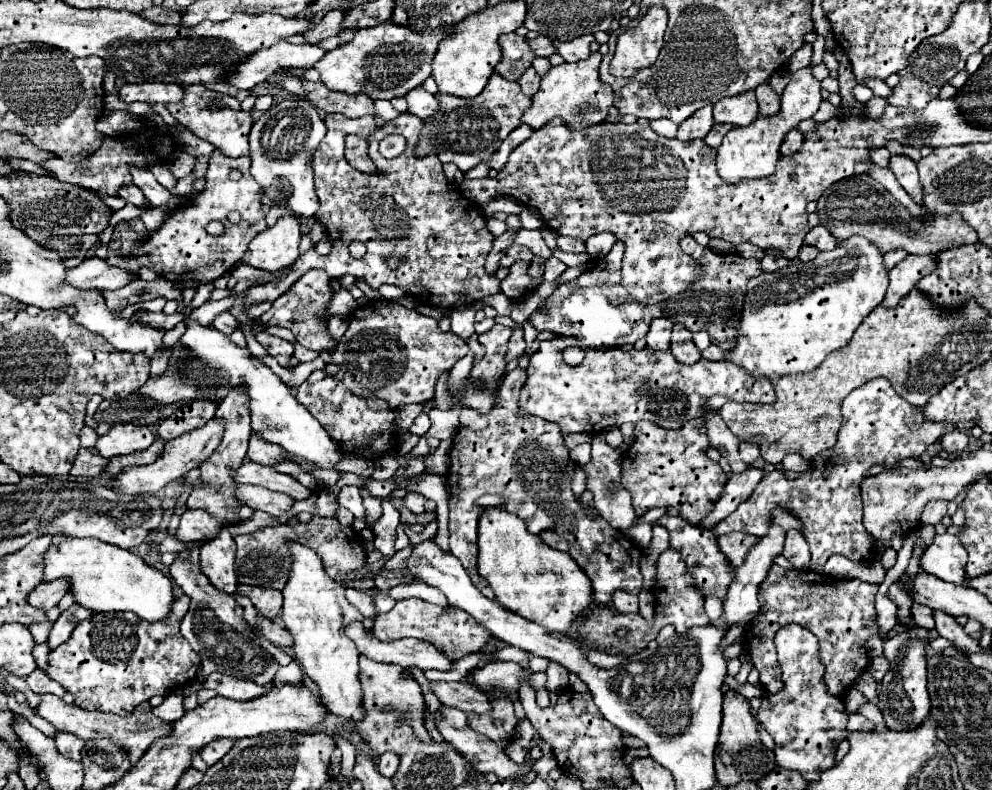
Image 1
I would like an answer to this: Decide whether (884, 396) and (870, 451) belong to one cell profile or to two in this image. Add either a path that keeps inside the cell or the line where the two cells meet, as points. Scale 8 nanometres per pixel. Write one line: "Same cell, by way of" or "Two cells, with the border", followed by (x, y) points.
Same cell, by way of (877, 438), (868, 444)

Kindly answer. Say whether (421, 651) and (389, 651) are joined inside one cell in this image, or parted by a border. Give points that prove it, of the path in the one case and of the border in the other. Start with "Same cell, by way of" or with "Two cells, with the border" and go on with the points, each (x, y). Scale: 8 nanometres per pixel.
Same cell, by way of (406, 658)

